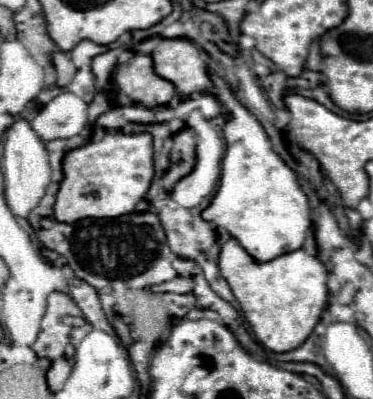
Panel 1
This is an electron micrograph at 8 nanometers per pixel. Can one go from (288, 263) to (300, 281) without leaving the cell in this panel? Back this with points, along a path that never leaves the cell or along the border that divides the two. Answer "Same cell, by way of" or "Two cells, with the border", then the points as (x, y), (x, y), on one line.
Same cell, by way of (297, 271)

